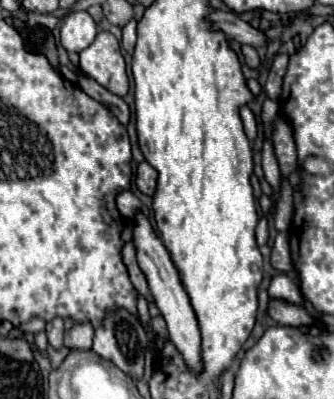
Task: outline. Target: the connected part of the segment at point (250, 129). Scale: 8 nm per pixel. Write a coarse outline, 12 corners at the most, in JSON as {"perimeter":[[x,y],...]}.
{"perimeter":[[247,106],[241,108],[245,134],[257,138],[257,120]]}

